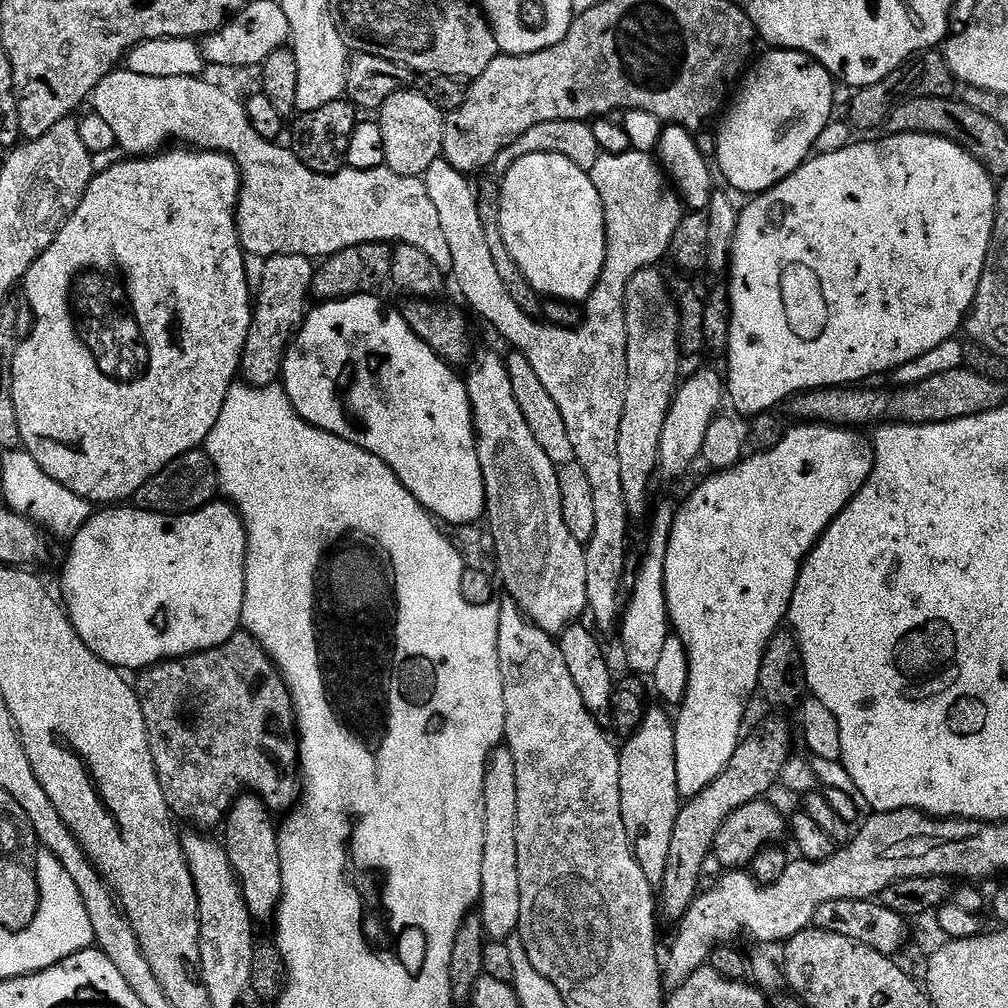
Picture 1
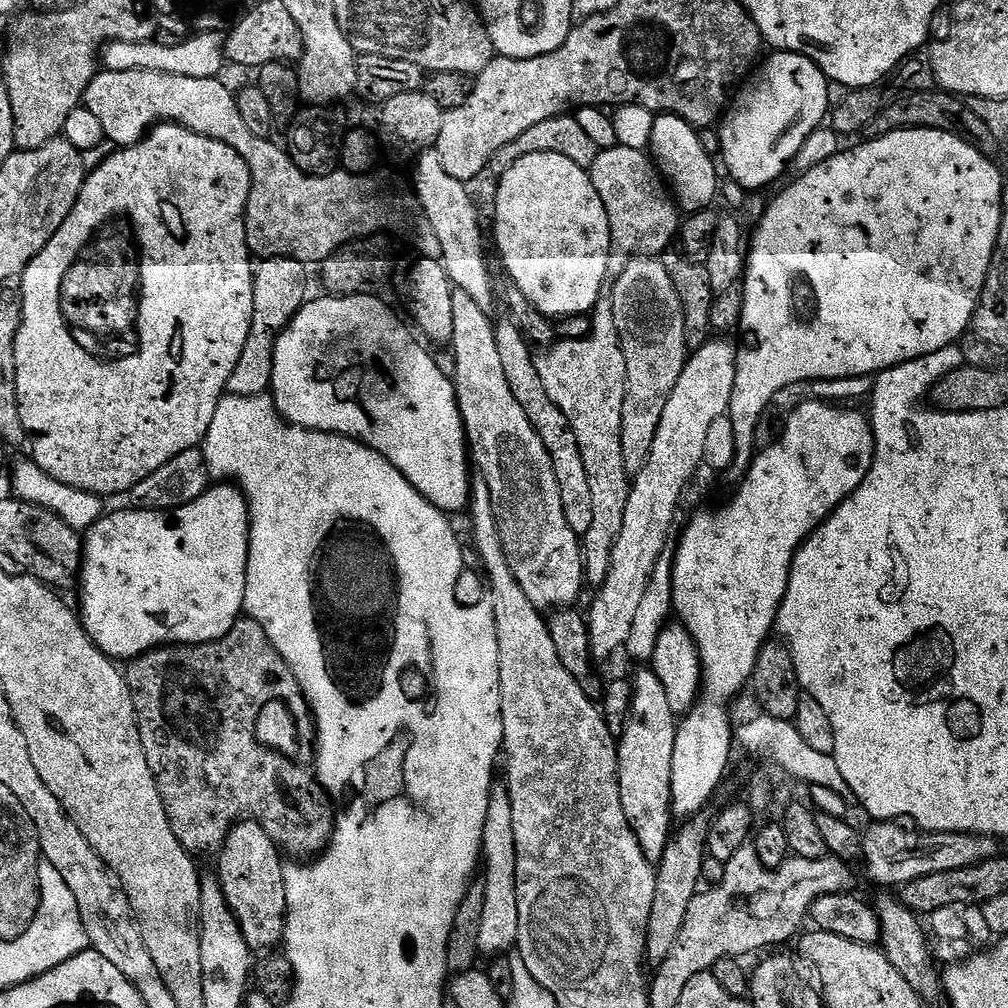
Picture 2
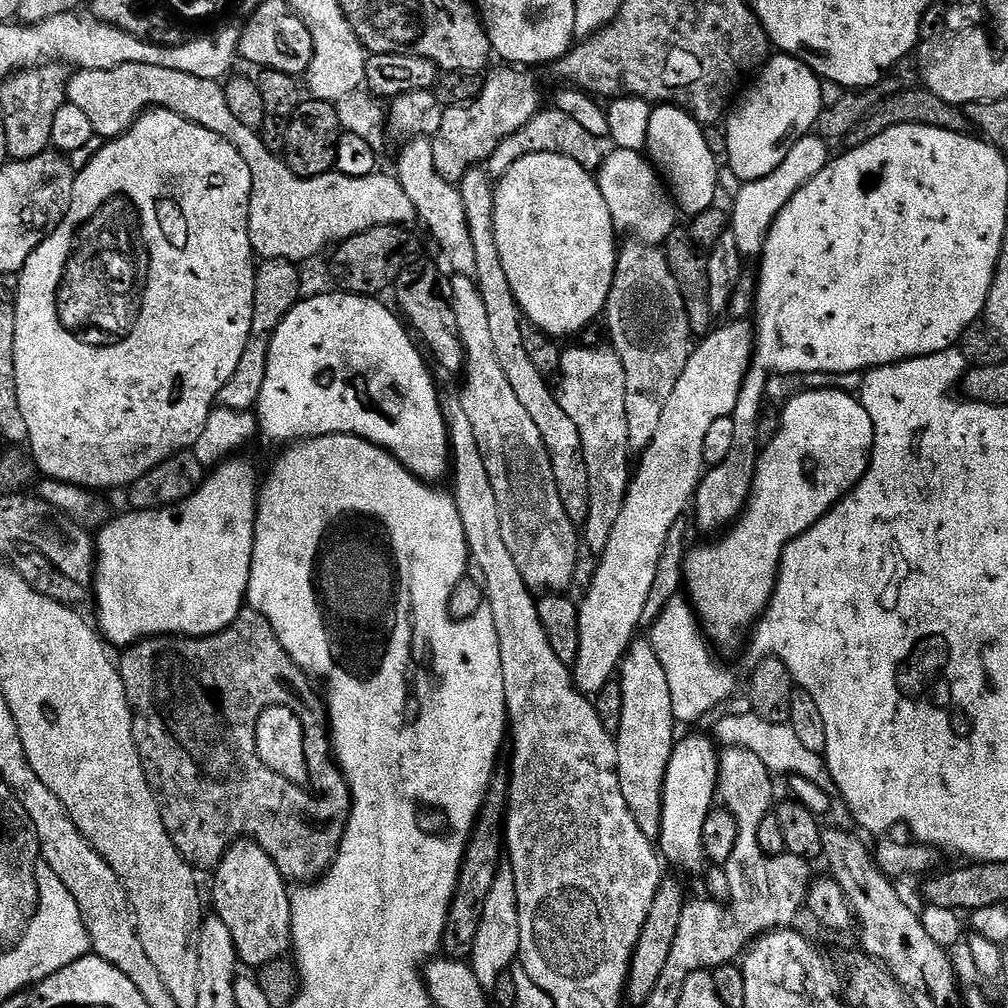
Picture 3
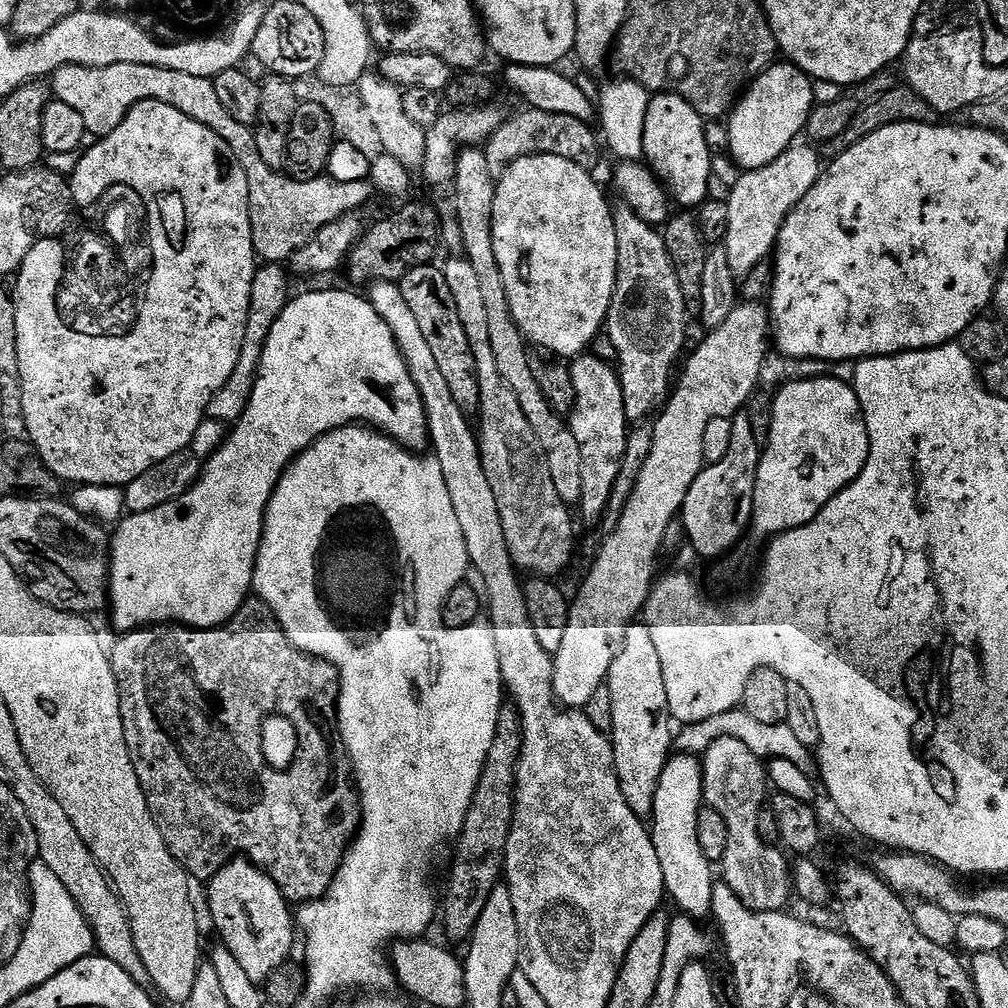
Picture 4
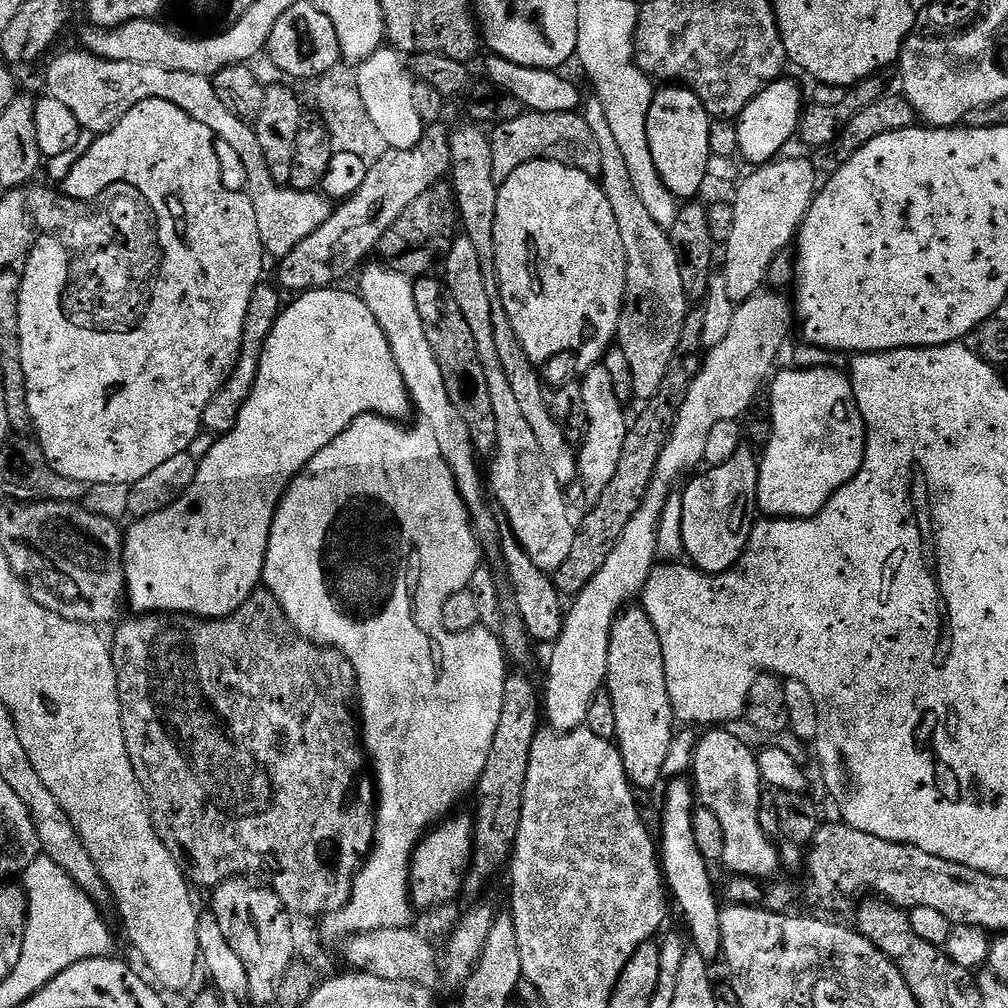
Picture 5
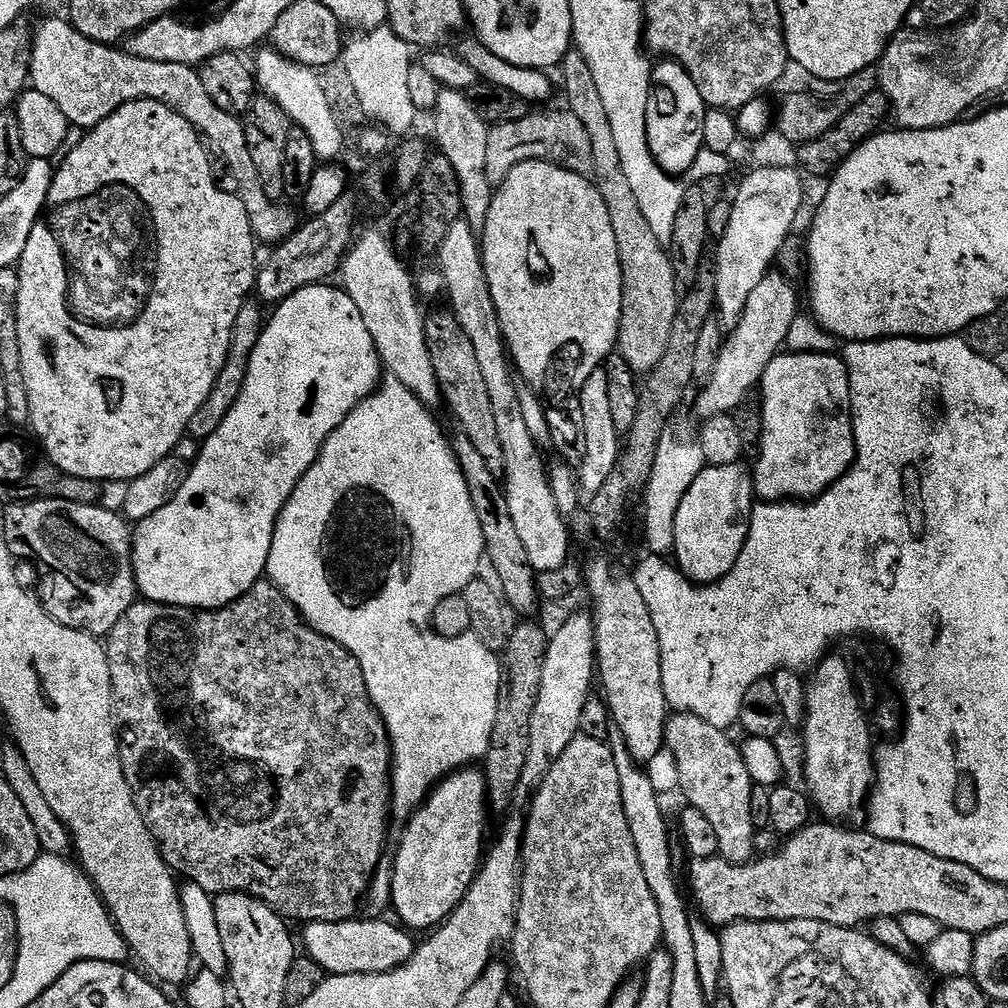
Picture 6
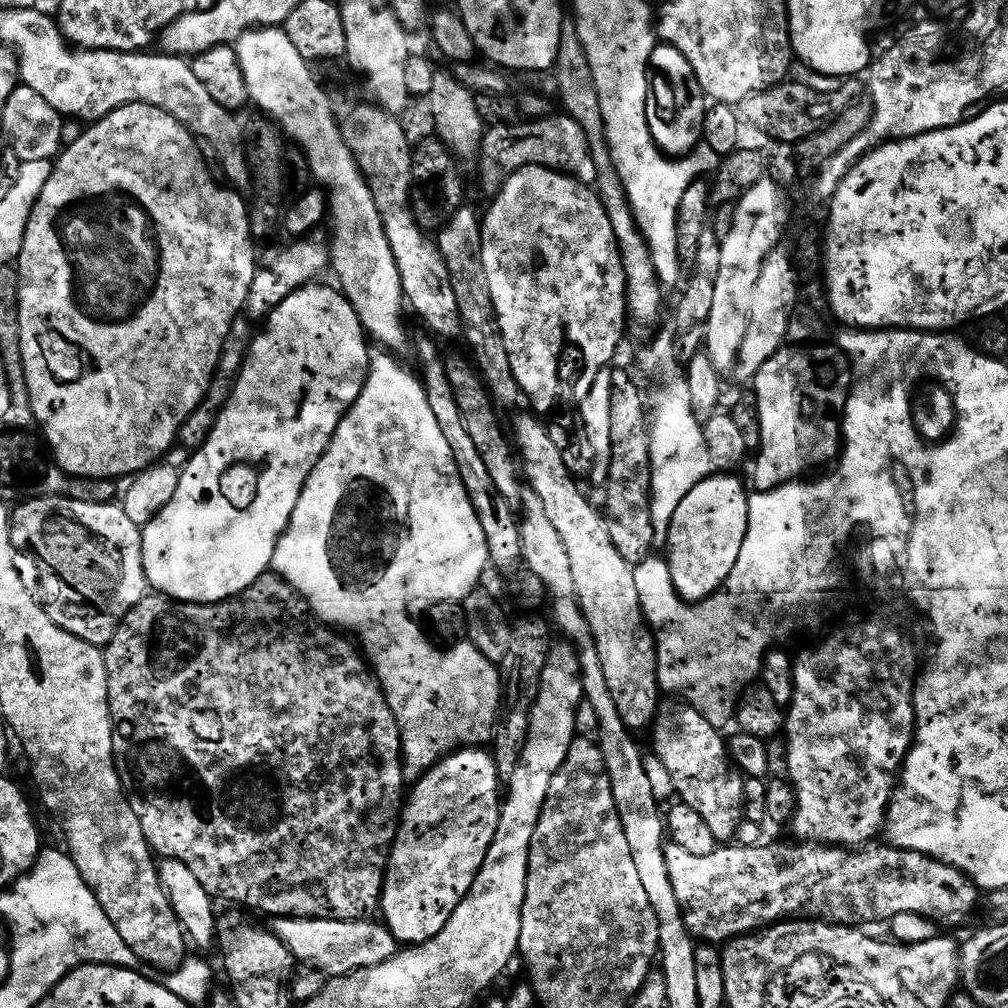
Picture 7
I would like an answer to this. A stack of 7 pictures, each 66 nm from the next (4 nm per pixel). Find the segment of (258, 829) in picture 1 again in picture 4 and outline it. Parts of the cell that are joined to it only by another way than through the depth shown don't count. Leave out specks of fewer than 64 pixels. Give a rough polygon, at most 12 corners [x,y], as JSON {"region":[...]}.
{"region":[[233,858],[207,881],[219,943],[263,985],[289,963],[294,912]]}

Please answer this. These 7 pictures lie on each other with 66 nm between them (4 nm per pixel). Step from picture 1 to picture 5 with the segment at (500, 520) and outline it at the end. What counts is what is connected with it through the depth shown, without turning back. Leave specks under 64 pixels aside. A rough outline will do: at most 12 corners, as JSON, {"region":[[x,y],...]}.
{"region":[[468,236],[442,279],[474,334],[494,406],[487,487],[554,574],[577,525],[494,350],[494,298]]}

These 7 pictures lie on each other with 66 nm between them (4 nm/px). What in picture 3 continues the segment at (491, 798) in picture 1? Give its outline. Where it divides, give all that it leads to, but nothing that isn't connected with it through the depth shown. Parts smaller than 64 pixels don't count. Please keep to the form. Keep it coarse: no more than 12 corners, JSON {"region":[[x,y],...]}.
{"region":[[497,870],[470,963],[485,990],[517,963],[518,886]]}

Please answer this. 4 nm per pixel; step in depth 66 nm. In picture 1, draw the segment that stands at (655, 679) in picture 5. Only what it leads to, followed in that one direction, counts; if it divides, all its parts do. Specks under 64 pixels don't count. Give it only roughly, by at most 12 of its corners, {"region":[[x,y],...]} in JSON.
{"region":[[649,707],[623,741],[628,845],[654,886],[682,807],[676,726]]}

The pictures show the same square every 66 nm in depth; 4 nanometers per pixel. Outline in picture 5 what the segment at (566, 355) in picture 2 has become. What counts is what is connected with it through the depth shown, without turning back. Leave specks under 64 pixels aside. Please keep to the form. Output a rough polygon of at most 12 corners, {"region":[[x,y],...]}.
{"region":[[606,369],[581,390],[587,425],[578,484],[602,498],[618,470],[629,421]]}

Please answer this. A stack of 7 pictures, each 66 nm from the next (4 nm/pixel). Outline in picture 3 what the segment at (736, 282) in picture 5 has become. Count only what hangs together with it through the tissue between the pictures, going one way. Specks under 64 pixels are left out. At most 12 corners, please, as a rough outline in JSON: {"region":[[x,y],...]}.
{"region":[[829,141],[794,142],[774,174],[741,183],[730,230],[763,253],[782,206],[825,168]]}

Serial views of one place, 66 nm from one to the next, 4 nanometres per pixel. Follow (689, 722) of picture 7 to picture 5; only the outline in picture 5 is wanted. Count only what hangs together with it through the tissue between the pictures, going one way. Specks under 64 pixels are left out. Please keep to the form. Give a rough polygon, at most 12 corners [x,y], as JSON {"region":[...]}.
{"region":[[708,730],[690,752],[699,807],[718,818],[722,864],[761,882],[781,871],[758,824],[753,749]]}

